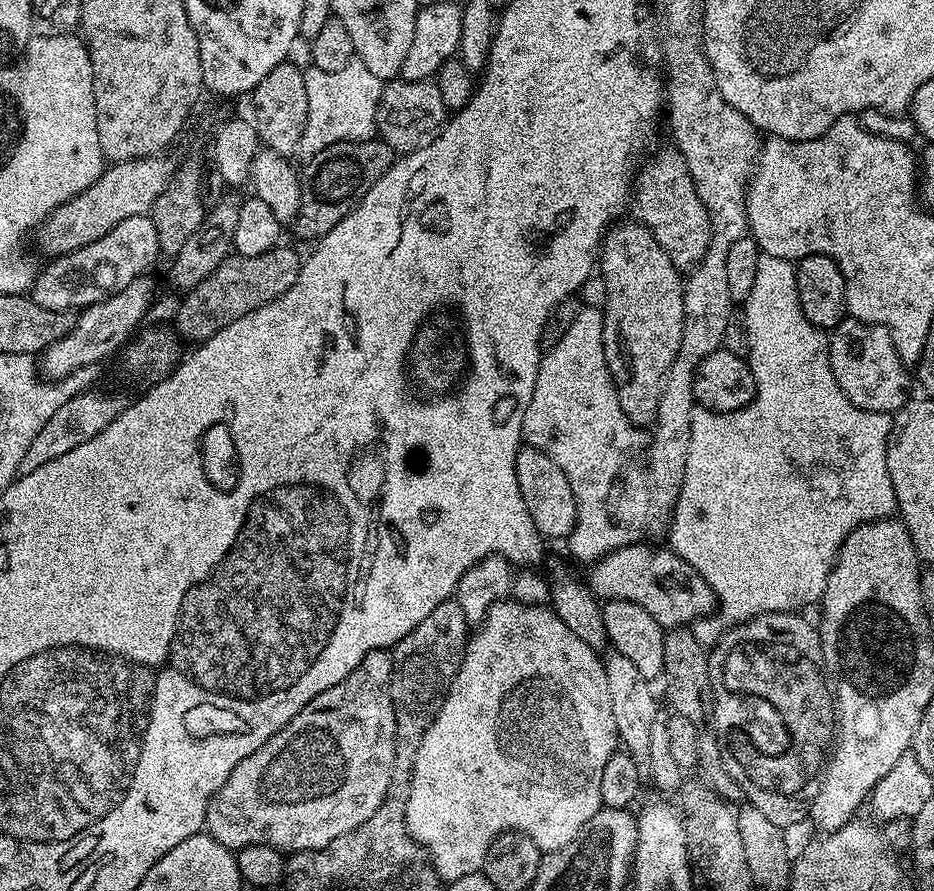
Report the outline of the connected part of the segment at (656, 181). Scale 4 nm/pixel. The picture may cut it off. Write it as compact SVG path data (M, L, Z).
M668 146L643 168L644 165L634 176L634 212L636 208L639 223L654 234L658 246L666 250L675 268L691 270L710 246L712 227L710 214L702 206L702 198L698 198L690 166L675 146Z

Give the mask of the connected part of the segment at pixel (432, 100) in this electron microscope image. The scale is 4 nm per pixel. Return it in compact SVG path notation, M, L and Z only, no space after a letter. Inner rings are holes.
M389 80L380 89L380 101L376 107L376 131L379 139L392 147L393 153L407 154L422 147L433 134L440 131L446 123L446 109L442 102L442 94L438 94L438 86L432 80Z

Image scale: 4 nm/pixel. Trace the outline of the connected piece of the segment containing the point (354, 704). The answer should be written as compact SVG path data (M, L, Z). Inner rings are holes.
M379 648L366 658L342 682L322 690L278 734L274 734L250 758L242 758L226 782L208 799L204 819L207 835L233 850L265 844L285 854L318 850L330 846L334 838L358 830L386 798L390 774L394 770L394 706L390 702L391 651Z

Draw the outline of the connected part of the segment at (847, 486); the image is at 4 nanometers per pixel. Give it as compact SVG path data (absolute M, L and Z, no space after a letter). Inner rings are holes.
M762 254L758 258L758 275L754 277L754 290L750 290L750 298L744 301L742 309L749 335L749 354L746 359L754 374L756 396L748 403L748 407L737 412L712 412L699 406L692 411L690 454L686 458L686 474L674 517L674 528L680 531L680 536L670 541L670 547L683 560L690 562L690 566L694 566L698 574L702 574L702 578L710 585L721 603L733 602L736 606L757 606L756 610L762 614L796 612L814 603L815 600L816 603L823 601L826 582L830 578L844 539L860 524L891 517L897 511L894 486L891 485L890 473L887 470L888 441L893 417L887 412L862 410L854 406L854 402L850 402L846 394L842 394L830 370L828 336L812 325L806 314L802 314L802 306L798 302L796 264L793 261Z

